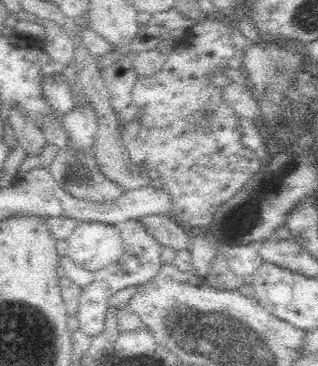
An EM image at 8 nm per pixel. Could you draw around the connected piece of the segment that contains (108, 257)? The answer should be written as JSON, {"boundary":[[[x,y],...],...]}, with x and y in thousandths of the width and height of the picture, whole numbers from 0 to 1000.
{"boundary":[[[308,607],[252,612],[214,650],[214,705],[258,732],[308,746],[314,732],[377,710],[387,667],[374,617]]]}

